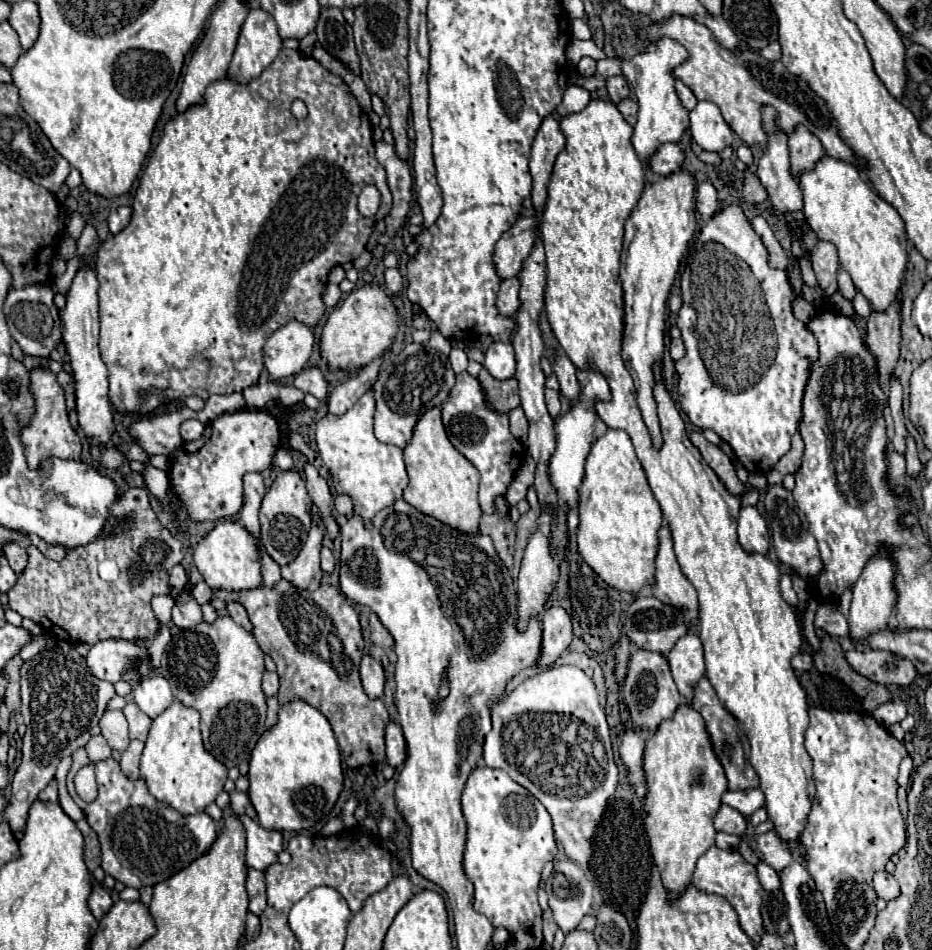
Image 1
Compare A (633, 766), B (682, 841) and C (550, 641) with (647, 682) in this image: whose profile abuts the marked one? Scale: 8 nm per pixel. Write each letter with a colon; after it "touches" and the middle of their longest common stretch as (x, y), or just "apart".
A: touches (639, 730)
B: touches (666, 719)
C: apart

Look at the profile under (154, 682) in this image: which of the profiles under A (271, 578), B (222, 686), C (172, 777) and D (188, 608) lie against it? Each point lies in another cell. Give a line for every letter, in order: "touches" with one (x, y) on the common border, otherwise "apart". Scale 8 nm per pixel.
A: apart
B: touches (168, 683)
C: touches (163, 710)
D: apart

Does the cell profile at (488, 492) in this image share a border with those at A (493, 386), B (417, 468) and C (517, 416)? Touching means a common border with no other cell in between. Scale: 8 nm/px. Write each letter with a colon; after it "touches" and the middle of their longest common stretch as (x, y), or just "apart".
A: touches (485, 400)
B: touches (464, 456)
C: touches (512, 433)

